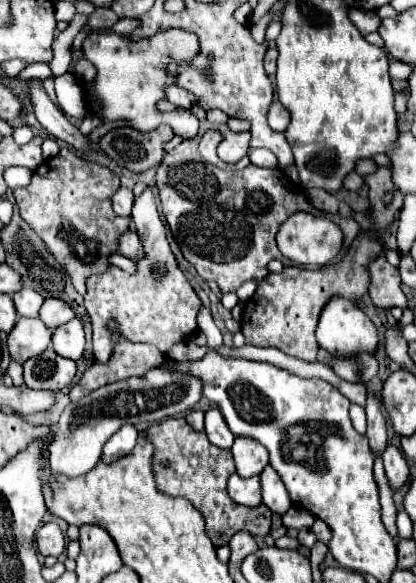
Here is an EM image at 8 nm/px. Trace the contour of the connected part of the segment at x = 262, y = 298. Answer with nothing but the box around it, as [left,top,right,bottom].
[241,235,381,363]

